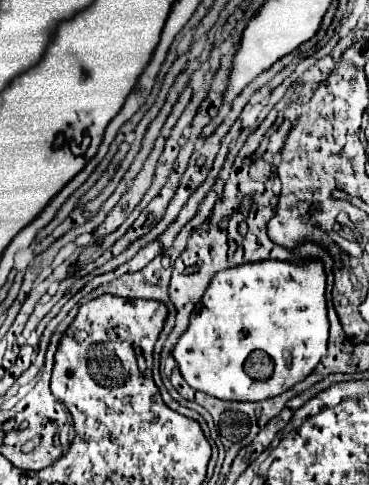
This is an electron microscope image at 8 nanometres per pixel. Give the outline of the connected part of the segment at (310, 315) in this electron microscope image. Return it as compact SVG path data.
M263 260L223 270L211 280L211 286L191 316L187 332L173 350L173 358L177 360L179 370L191 388L219 400L259 402L279 396L307 378L327 352L327 336L329 320L323 264L319 260L309 260L305 264Z

